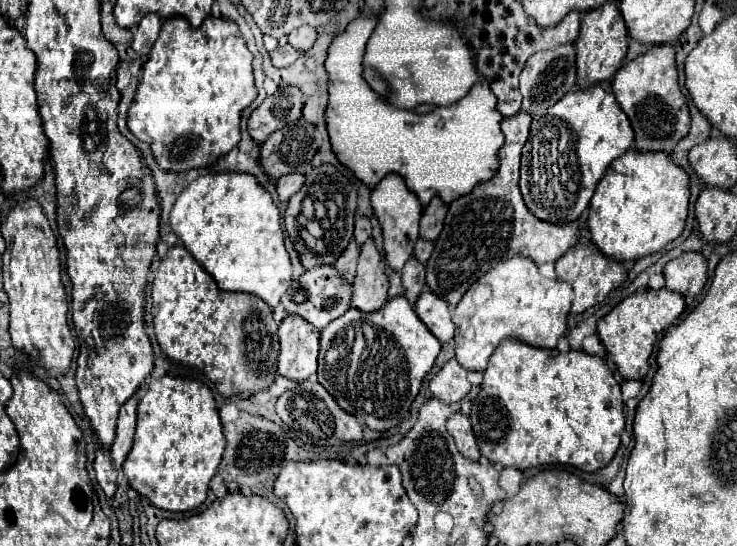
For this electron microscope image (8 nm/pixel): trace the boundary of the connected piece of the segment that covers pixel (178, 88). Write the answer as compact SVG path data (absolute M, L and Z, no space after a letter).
M170 17L162 23L160 37L156 39L148 61L142 67L138 91L128 109L128 129L144 143L150 145L152 155L162 171L190 171L216 163L222 155L234 149L240 141L240 113L246 109L258 91L252 75L252 53L240 35L234 21L208 17L202 27L192 29L182 17Z

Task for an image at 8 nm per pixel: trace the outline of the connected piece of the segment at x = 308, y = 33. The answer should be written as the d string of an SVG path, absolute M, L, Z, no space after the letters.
M304 25L304 27L298 27L298 29L294 29L294 31L288 33L288 43L292 47L296 47L298 51L308 51L314 45L316 37L318 37L316 29Z

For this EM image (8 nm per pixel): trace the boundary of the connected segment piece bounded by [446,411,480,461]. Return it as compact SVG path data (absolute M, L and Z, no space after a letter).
M460 411L450 415L446 421L446 429L452 435L458 451L464 455L464 459L468 461L478 461L480 453L476 447L476 439L472 435L472 427L470 427L470 419L466 415L462 415Z

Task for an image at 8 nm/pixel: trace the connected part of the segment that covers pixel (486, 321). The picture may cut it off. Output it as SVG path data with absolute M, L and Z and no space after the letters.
M504 259L496 269L476 281L452 313L456 325L456 361L466 371L484 371L488 357L504 339L516 339L532 347L554 349L566 333L572 303L572 285L548 279L530 259Z

